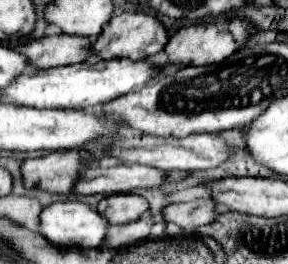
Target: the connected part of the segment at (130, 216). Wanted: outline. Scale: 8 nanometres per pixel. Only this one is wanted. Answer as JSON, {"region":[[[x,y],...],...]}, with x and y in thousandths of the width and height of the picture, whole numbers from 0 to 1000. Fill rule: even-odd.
{"region":[[[385,735],[337,780],[378,826],[378,848],[469,841],[517,795],[517,765],[483,735]]]}

